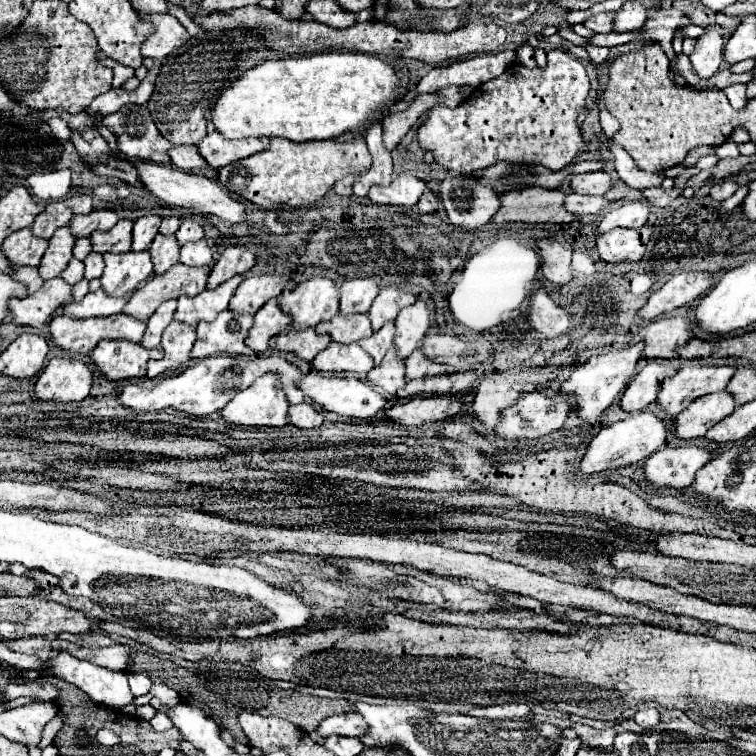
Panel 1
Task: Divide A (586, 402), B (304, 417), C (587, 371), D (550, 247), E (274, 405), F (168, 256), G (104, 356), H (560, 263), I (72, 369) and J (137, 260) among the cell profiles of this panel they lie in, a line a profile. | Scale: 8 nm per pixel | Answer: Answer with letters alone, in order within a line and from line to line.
A C
B
D H
E
F
G
I
J

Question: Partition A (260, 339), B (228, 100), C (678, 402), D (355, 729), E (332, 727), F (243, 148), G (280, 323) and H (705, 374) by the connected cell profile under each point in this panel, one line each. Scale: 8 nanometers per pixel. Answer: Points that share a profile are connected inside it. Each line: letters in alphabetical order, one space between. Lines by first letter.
A G
B
C H
D E
F

